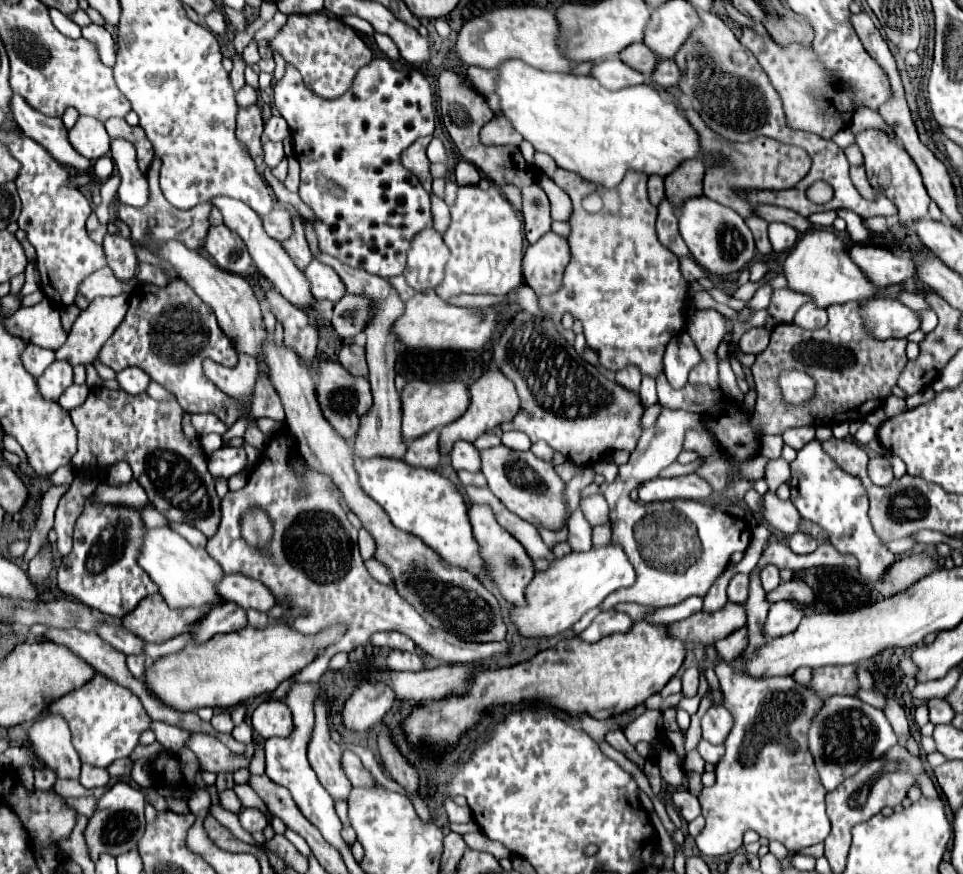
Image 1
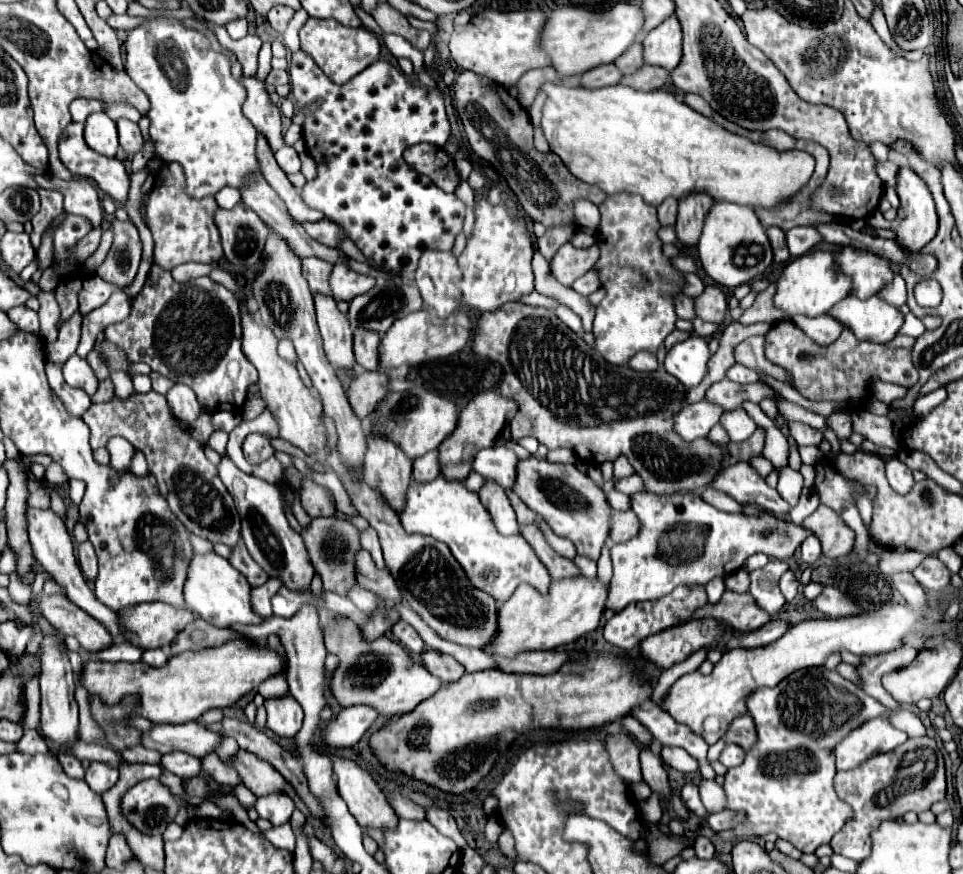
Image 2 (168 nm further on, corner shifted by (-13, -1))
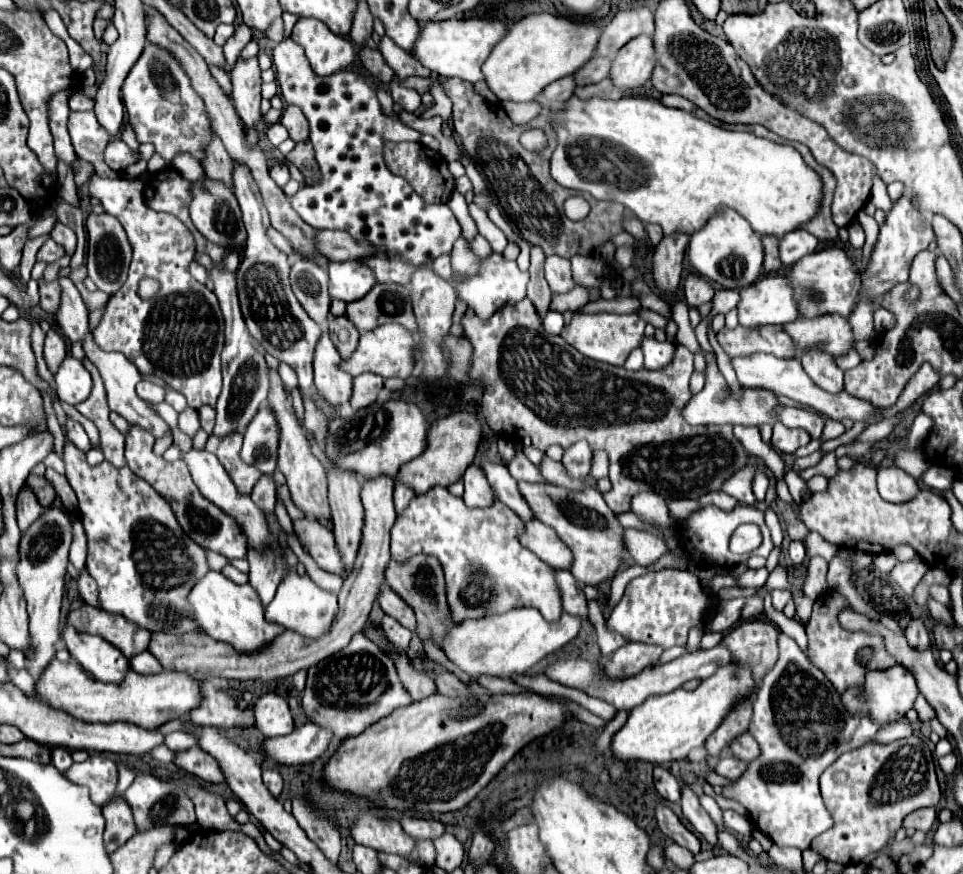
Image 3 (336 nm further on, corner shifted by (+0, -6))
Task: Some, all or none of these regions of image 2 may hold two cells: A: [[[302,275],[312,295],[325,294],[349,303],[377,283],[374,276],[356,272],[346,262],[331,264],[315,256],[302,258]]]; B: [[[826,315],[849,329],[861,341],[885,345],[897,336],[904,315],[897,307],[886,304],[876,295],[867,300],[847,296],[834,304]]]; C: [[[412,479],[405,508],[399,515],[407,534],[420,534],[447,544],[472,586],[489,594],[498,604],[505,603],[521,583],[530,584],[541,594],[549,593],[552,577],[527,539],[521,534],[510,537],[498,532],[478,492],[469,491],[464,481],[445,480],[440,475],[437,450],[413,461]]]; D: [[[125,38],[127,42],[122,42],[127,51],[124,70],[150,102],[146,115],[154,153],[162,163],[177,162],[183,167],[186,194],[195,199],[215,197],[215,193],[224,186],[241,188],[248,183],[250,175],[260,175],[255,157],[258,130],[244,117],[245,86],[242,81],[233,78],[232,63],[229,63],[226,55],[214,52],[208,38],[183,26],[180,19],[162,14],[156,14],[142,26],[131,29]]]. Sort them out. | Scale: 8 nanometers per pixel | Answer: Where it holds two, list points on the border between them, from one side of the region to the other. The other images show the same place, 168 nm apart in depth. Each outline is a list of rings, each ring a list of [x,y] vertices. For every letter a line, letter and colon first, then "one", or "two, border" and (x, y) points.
A: two, border (334, 264), (329, 274), (329, 286), (332, 295)
B: one
C: two, border (440, 475), (431, 481), (417, 482), (412, 480)
D: one

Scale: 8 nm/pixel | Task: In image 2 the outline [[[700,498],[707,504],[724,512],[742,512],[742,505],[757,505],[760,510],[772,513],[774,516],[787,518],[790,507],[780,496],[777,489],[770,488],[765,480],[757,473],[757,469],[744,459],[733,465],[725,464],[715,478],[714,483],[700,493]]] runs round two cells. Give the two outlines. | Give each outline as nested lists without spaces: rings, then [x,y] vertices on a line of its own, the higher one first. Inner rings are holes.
[[[746,459],[733,465],[725,464],[710,487],[727,494],[741,505],[757,505],[760,510],[777,517],[787,518],[790,512],[789,504],[777,489],[770,488]]]
[[[708,487],[700,493],[700,498],[707,502],[707,504],[722,510],[724,512],[742,512],[742,505],[736,502],[732,497],[716,490],[713,487]]]

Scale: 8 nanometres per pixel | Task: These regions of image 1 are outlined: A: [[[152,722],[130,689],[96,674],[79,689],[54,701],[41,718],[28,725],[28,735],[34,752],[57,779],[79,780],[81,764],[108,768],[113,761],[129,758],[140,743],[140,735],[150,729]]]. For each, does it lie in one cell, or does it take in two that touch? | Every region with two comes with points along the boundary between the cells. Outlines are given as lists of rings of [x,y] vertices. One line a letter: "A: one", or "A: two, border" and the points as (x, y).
A: two, border (44, 715), (59, 715), (62, 718), (70, 731), (71, 743), (81, 763)

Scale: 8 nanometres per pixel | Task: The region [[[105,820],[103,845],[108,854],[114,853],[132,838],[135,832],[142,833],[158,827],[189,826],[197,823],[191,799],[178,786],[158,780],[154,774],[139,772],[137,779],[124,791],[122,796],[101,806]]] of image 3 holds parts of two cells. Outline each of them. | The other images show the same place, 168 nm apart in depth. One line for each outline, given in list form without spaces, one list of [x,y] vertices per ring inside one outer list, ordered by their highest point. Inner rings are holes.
[[[139,772],[137,779],[121,796],[132,810],[136,832],[148,831],[165,826],[189,826],[197,823],[194,805],[191,799],[178,786],[158,780],[154,774]]]
[[[121,796],[101,806],[101,809],[105,820],[103,845],[105,851],[111,854],[136,832],[132,810]]]

